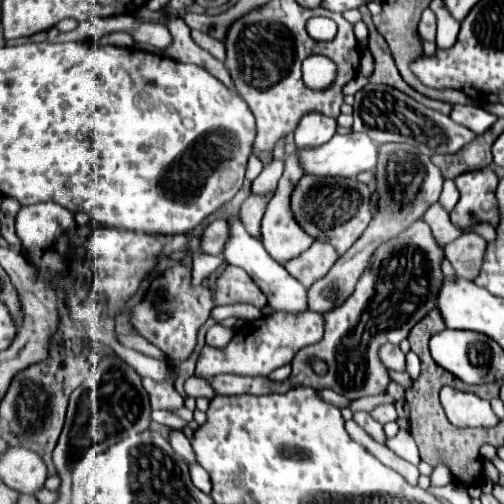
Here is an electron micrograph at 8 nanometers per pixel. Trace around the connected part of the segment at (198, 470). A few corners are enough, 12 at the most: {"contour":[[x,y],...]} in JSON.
{"contour":[[188,462],[190,480],[204,494],[210,494],[206,470]]}

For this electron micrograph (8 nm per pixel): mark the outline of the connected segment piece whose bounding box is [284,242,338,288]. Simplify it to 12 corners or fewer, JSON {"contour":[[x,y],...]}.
{"contour":[[314,242],[284,268],[306,288],[320,280],[338,254]]}

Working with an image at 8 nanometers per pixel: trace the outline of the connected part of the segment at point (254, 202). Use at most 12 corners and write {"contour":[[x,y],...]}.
{"contour":[[250,194],[240,222],[260,240],[260,222],[272,194]]}

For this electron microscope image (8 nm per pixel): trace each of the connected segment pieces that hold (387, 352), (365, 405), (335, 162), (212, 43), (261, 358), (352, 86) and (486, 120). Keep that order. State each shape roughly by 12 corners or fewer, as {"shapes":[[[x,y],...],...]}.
{"shapes":[[[396,344],[380,346],[386,368],[404,372],[404,352]],[[390,394],[358,398],[350,410],[368,410],[380,404],[394,402]],[[334,134],[296,150],[304,174],[356,178],[374,170],[378,146],[366,136]],[[192,30],[192,40],[214,58],[224,60],[224,44],[200,30]],[[320,312],[244,322],[196,376],[268,376],[324,336]],[[358,74],[343,88],[344,95],[354,95],[364,88],[368,78]],[[452,106],[450,118],[484,134],[496,116],[480,106]]]}

